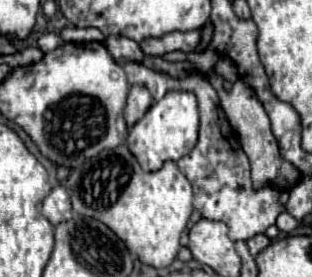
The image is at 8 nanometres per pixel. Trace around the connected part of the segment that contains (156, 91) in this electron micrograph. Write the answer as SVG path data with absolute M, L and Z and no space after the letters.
M126 63L128 67L126 75L130 85L140 83L146 85L154 99L162 99L168 91L190 91L198 99L200 109L200 135L196 147L178 161L178 169L186 175L194 189L194 209L200 211L204 219L222 221L228 225L228 237L232 241L246 241L258 233L264 233L270 225L276 223L276 217L284 211L284 205L280 203L278 195L280 191L266 185L262 189L254 189L250 179L250 163L246 153L242 151L234 129L230 127L230 121L226 119L218 95L214 87L200 75L188 75L186 79L174 79L164 73L156 73L152 69L146 69L140 63Z

